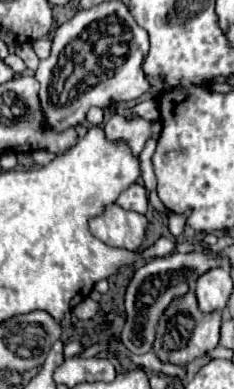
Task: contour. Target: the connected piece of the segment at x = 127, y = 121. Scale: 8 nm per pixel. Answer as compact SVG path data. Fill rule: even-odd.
M111 116L103 126L107 138L111 140L127 140L133 154L139 154L149 138L159 138L161 120L145 120L139 116Z

